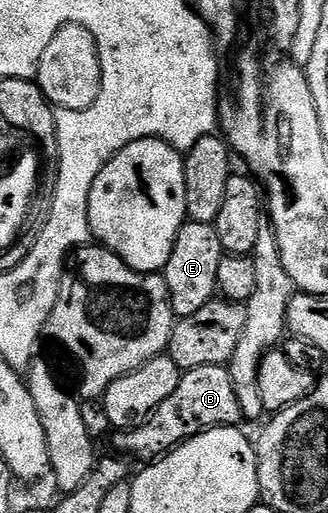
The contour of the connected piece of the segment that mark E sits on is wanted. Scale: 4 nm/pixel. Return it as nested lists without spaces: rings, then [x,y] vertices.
[[[185,222],[170,253],[170,261],[162,272],[168,286],[168,299],[172,302],[173,316],[182,319],[190,317],[190,313],[198,313],[202,305],[214,298],[218,291],[218,265],[225,254],[213,224]]]

